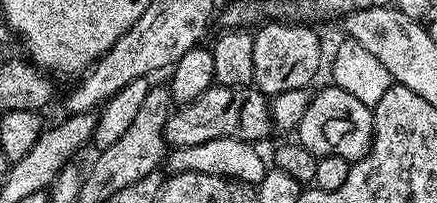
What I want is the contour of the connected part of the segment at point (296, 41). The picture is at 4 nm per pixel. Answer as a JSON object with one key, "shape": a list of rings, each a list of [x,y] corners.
{"shape":[[[270,20],[262,24],[262,29],[253,33],[255,43],[255,75],[253,85],[266,95],[273,93],[296,94],[299,89],[309,89],[312,81],[316,79],[317,72],[321,69],[321,37],[313,27],[308,24],[286,23]]]}

